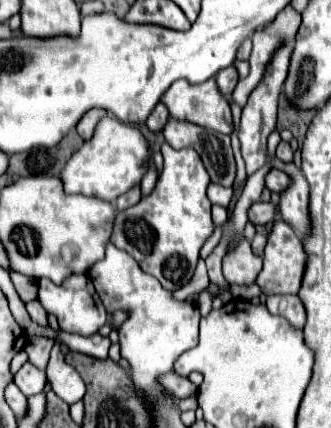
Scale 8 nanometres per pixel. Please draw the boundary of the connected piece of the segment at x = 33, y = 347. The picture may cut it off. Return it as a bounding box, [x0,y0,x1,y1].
[24,336,54,370]

